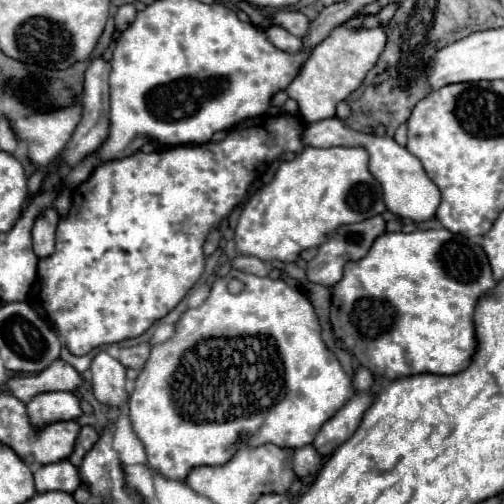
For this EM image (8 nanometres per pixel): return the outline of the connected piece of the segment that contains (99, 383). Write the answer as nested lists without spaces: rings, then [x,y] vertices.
[[[101,350],[91,362],[91,384],[95,398],[113,408],[121,406],[127,400],[125,390],[125,366]]]

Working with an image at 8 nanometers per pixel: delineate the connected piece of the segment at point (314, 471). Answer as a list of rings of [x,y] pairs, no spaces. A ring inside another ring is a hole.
[[[313,446],[295,448],[291,452],[291,456],[293,456],[293,470],[297,476],[303,478],[303,476],[317,476],[319,474],[323,458]]]

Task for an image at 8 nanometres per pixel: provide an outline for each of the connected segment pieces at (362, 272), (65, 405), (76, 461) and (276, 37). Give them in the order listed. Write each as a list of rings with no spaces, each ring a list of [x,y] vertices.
[[[445,228],[415,230],[411,234],[381,234],[365,258],[347,262],[343,278],[331,288],[331,326],[335,344],[353,354],[373,376],[393,382],[423,372],[457,374],[467,368],[475,352],[473,310],[479,296],[495,288],[487,256],[481,246]]]
[[[41,392],[27,402],[27,412],[33,426],[47,426],[59,420],[79,418],[81,406],[73,392]]]
[[[83,426],[81,432],[79,432],[79,436],[77,436],[77,440],[75,440],[75,448],[73,448],[73,452],[71,452],[71,456],[69,456],[67,460],[69,460],[73,466],[79,466],[79,464],[81,464],[81,458],[83,458],[85,452],[97,442],[97,438],[99,438],[99,434],[95,432],[95,428]]]
[[[269,26],[265,32],[267,32],[267,38],[273,42],[273,46],[277,46],[279,50],[285,50],[285,52],[301,50],[301,40],[293,34],[289,34],[285,28]]]

